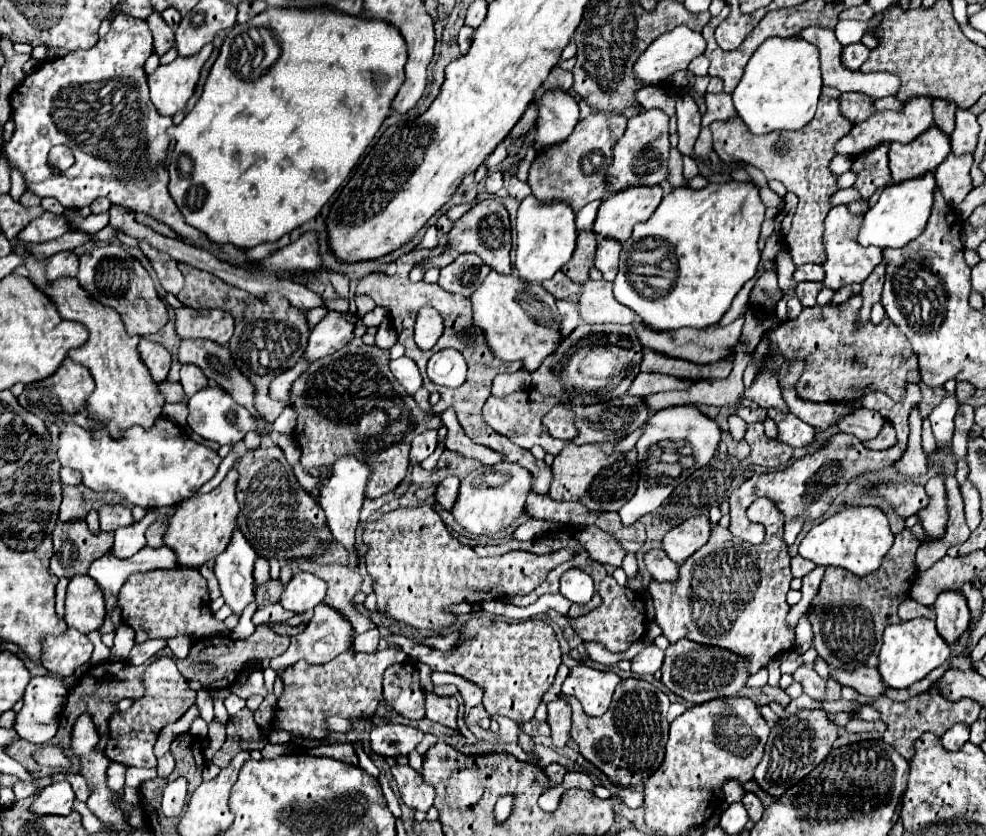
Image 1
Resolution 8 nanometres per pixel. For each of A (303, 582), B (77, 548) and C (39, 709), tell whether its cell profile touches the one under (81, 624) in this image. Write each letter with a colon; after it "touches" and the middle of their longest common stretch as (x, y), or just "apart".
A: apart
B: touches (77, 575)
C: apart

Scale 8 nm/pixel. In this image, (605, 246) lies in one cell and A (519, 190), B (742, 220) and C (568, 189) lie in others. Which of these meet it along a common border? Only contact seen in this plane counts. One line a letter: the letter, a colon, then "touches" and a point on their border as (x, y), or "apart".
A: apart
B: touches (618, 262)
C: apart

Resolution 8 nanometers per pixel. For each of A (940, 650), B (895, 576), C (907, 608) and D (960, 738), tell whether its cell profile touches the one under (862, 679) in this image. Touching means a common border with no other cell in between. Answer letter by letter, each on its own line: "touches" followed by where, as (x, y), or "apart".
A: touches (879, 678)
B: touches (853, 667)
C: apart
D: apart

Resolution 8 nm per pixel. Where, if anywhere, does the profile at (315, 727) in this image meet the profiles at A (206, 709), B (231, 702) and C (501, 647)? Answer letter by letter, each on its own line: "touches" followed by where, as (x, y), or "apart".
A: apart
B: apart
C: touches (402, 650)

